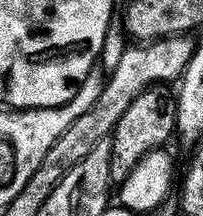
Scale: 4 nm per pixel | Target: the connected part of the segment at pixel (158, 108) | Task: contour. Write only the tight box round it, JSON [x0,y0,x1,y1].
[110,86,178,186]

